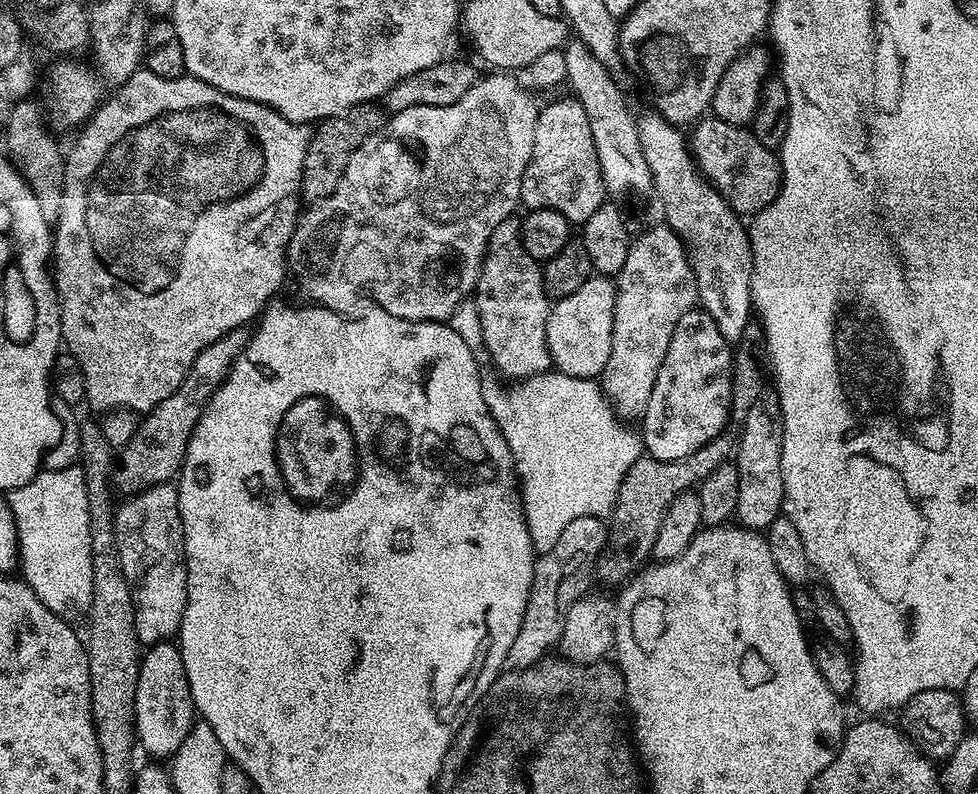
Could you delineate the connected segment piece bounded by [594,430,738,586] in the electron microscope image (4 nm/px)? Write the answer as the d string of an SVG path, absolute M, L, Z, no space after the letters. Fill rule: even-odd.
M725 430L706 442L706 446L694 450L694 454L684 460L659 460L647 454L639 456L620 483L620 491L616 494L616 506L610 513L608 547L597 559L595 579L604 584L620 586L633 573L645 567L646 561L652 556L652 547L658 538L662 518L672 499L678 494L695 489L709 474L718 470L720 464L729 463L737 447L737 433Z

